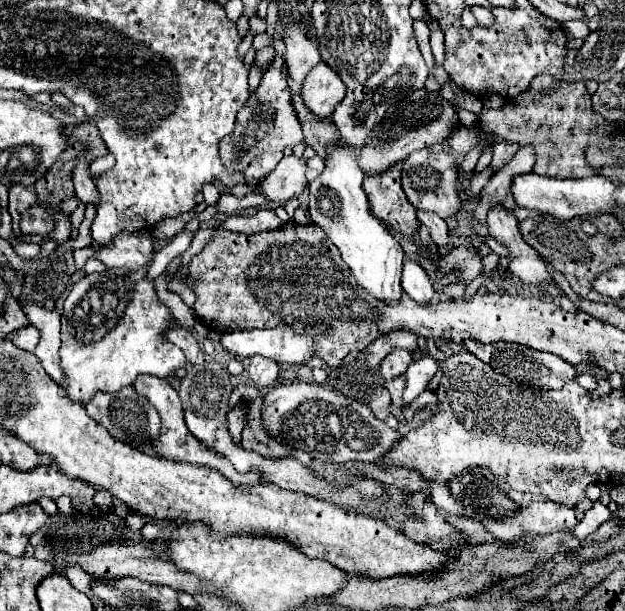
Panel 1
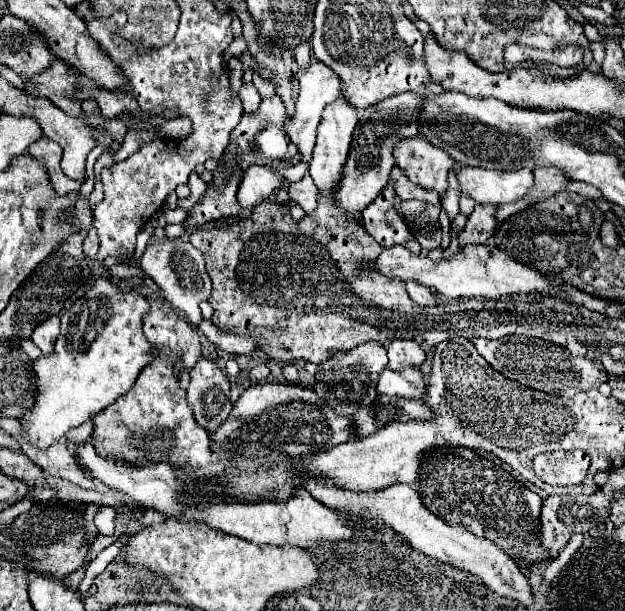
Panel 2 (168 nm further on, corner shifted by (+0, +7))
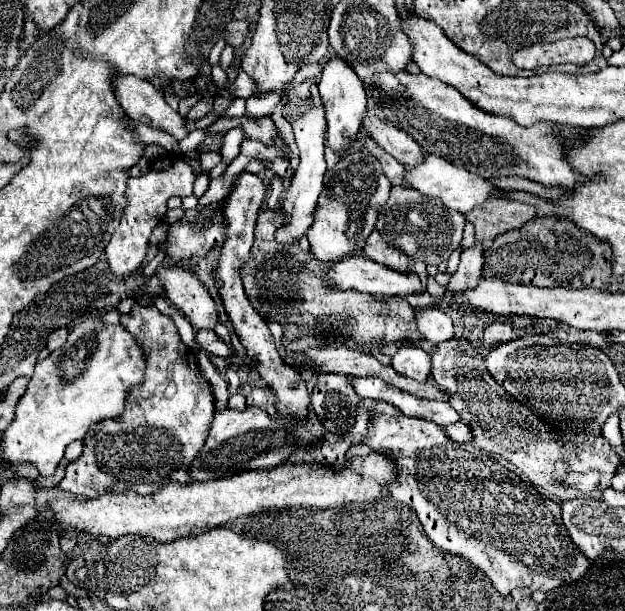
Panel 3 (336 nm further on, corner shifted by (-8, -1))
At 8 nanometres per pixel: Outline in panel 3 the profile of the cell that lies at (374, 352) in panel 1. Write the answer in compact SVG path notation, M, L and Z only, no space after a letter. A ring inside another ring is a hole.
M321 374L311 394L313 412L331 434L347 434L355 424L359 400L349 378L345 374Z

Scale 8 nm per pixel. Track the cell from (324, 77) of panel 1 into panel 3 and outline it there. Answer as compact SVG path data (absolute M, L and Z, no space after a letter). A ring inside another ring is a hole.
M311 106L301 118L291 118L291 126L293 126L293 134L295 134L295 142L299 146L301 152L301 162L295 170L295 174L291 176L289 188L285 190L285 196L279 202L279 210L285 216L285 224L281 228L277 228L275 232L275 240L281 244L295 244L301 240L301 236L309 230L309 226L313 224L313 210L317 204L317 198L321 194L321 184L323 184L323 174L325 174L325 160L323 160L323 136L325 136L325 108L315 108Z

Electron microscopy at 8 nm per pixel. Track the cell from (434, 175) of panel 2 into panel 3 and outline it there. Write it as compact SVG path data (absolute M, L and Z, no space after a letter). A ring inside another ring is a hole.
M371 112L365 114L361 130L365 130L383 150L387 150L387 154L391 154L405 166L415 166L423 158L421 148L417 146L417 142L413 142L413 138L409 138L409 134L397 130L391 122L381 120Z

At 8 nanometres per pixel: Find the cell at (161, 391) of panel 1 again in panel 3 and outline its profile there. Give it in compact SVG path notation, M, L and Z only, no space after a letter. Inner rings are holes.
M133 304L131 312L121 316L121 326L137 340L145 354L145 378L125 400L125 410L103 422L97 422L85 434L83 454L67 464L61 490L77 498L97 494L97 468L109 472L121 488L155 490L165 480L183 480L189 460L203 446L209 422L215 414L211 388L199 374L193 352L181 342L175 322L155 306ZM131 474L131 476L129 476ZM131 484L131 486L129 486Z

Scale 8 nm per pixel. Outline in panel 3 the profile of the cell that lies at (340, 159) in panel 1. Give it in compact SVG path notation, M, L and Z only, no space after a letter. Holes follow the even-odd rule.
M331 56L327 62L323 76L317 84L325 112L327 112L327 144L335 152L343 152L345 146L351 142L351 138L359 132L361 128L361 118L367 112L367 94L363 88L363 82L355 74L355 70L339 56Z

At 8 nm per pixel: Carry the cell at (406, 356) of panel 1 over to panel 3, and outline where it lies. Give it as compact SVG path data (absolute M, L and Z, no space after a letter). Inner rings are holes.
M403 346L391 356L391 366L397 374L413 378L417 382L427 382L431 376L431 356L417 346Z

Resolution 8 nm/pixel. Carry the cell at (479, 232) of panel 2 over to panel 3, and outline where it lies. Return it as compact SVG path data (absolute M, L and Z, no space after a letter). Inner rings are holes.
M471 246L467 250L461 252L461 262L459 262L459 268L457 272L451 276L449 284L447 284L447 290L453 292L453 294L459 294L459 292L465 292L465 290L471 290L479 284L479 278L481 278L481 250L483 246Z

